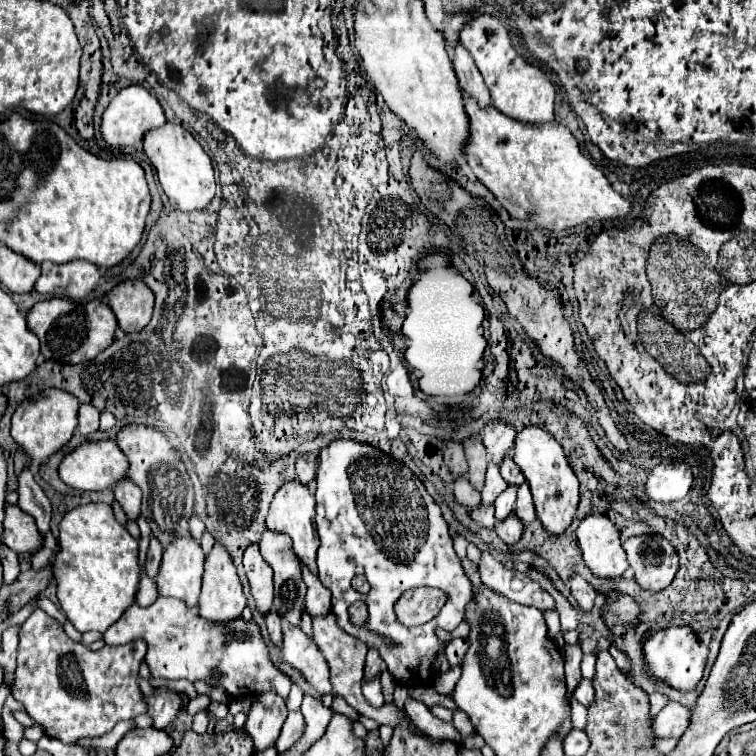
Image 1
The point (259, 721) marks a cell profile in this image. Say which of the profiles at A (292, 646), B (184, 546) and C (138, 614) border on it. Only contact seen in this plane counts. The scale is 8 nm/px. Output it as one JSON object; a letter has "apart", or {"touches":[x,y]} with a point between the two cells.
{"A":"apart","B":"apart","C":{"touches":[271,691]}}

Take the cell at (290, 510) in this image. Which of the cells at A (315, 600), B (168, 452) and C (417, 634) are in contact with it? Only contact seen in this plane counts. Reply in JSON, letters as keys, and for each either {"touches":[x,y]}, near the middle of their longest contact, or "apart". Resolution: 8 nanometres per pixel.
{"A":{"touches":[309,569]},"B":"apart","C":{"touches":[316,531]}}

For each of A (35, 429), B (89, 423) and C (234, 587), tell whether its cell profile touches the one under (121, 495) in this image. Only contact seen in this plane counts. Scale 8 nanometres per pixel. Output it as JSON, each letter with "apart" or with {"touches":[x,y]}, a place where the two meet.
{"A":"apart","B":"apart","C":"apart"}

